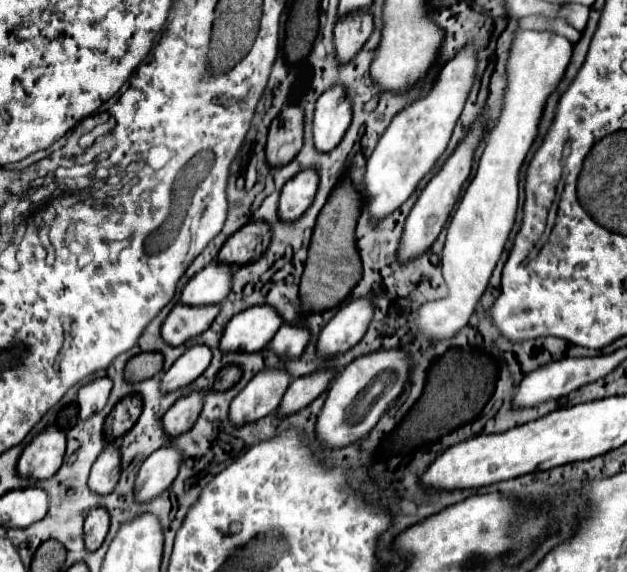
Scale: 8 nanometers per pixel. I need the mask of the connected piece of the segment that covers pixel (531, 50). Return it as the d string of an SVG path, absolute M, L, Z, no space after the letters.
M549 30L543 32L517 32L511 54L509 54L509 84L507 84L507 120L485 136L485 152L479 160L475 178L471 180L465 196L459 202L455 216L447 228L447 242L443 248L443 276L449 284L449 296L419 308L417 330L429 340L447 340L467 326L479 298L483 296L491 272L505 248L507 236L515 222L517 212L517 180L519 168L529 152L537 124L543 114L543 96L547 98L565 74L571 60L573 44Z

